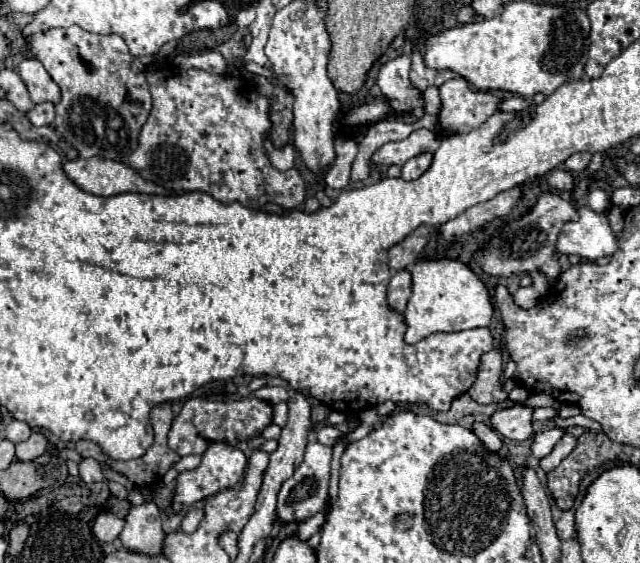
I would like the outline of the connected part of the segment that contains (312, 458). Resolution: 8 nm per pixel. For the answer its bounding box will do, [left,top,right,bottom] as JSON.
[277,441,333,521]

